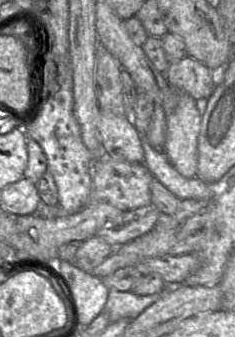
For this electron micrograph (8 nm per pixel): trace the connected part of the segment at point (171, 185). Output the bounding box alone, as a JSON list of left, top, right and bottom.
[141,136,212,200]

